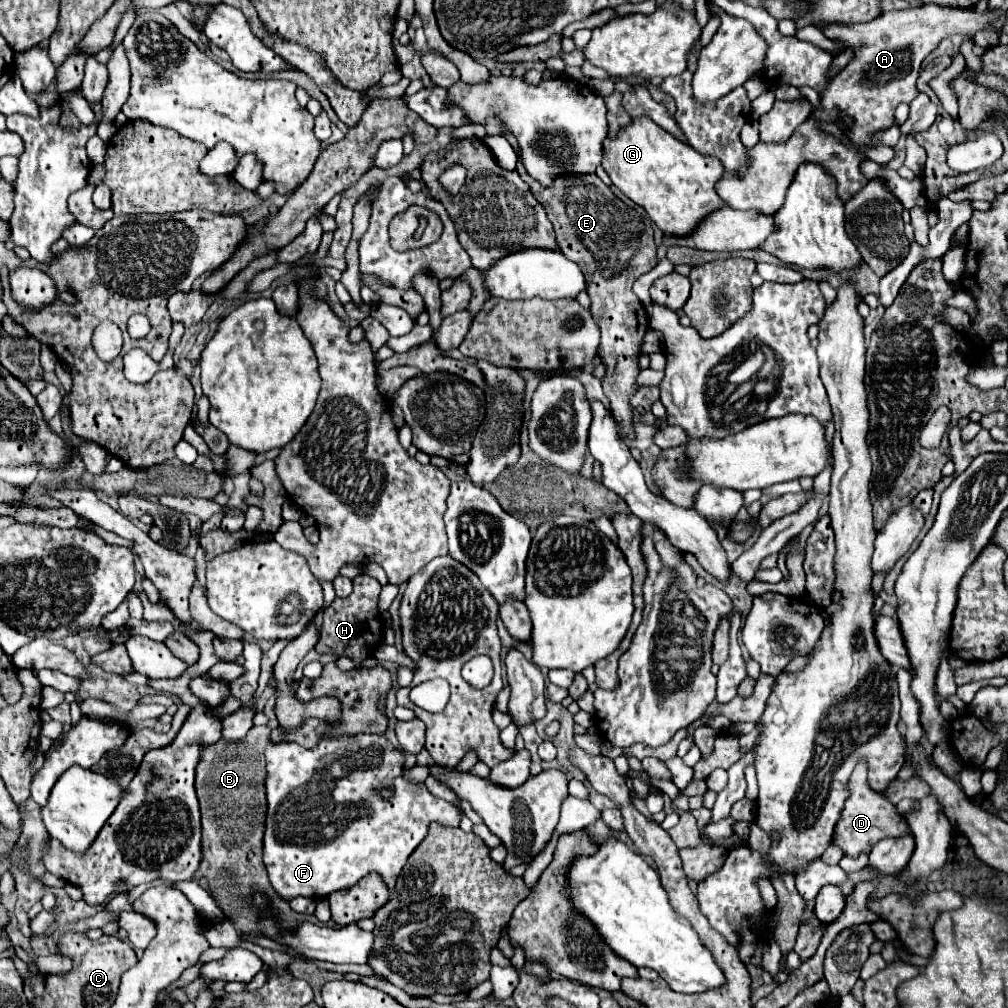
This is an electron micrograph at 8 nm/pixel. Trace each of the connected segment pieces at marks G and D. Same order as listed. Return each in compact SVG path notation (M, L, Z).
M645 116L635 118L615 140L607 138L603 150L603 168L611 182L629 200L643 206L665 236L691 236L699 222L725 206L715 192L715 184L725 174L723 164L719 164L715 156L695 152L687 142L679 142L679 138Z
M865 762L857 764L857 768L853 770L853 774L849 778L847 788L849 788L849 798L845 800L839 822L835 824L835 836L831 840L831 844L841 848L845 856L857 858L861 852L871 850L879 840L899 838L899 836L905 836L909 832L907 820L903 814L897 812L897 806L889 798L885 798L885 794L875 792L867 784L867 764Z

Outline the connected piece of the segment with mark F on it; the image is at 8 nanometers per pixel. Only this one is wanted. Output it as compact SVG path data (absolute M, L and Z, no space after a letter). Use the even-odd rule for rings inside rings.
M359 734L353 738L323 740L317 748L305 750L297 744L271 744L267 748L267 824L263 862L269 880L279 896L325 898L335 890L349 888L369 872L379 872L393 888L409 854L425 838L429 822L459 828L463 810L429 794L425 784L403 778L403 754L385 736Z

